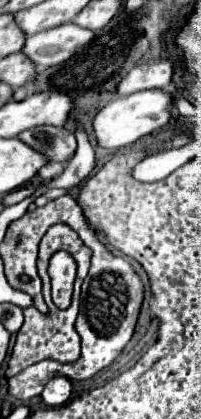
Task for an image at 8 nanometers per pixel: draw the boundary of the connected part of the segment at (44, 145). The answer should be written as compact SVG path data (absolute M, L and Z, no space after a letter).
M52 125L34 127L20 133L20 139L26 145L40 151L42 155L46 155L48 159L60 163L68 163L68 159L76 151L76 137L72 131L64 127L52 127Z

